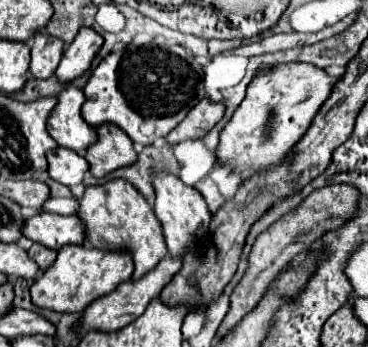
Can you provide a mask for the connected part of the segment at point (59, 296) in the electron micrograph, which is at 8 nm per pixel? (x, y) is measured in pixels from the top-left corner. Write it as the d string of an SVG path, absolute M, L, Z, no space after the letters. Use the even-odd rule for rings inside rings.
M68 244L58 250L56 262L42 272L42 276L32 284L32 302L40 308L50 308L56 312L82 312L96 298L106 296L118 288L118 284L130 280L134 272L132 254L124 250L98 250L86 244Z

